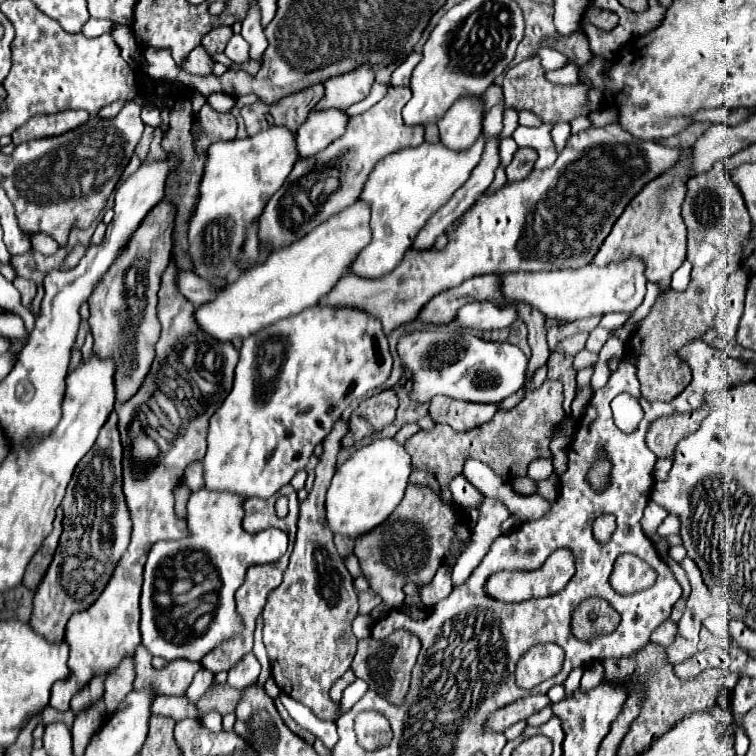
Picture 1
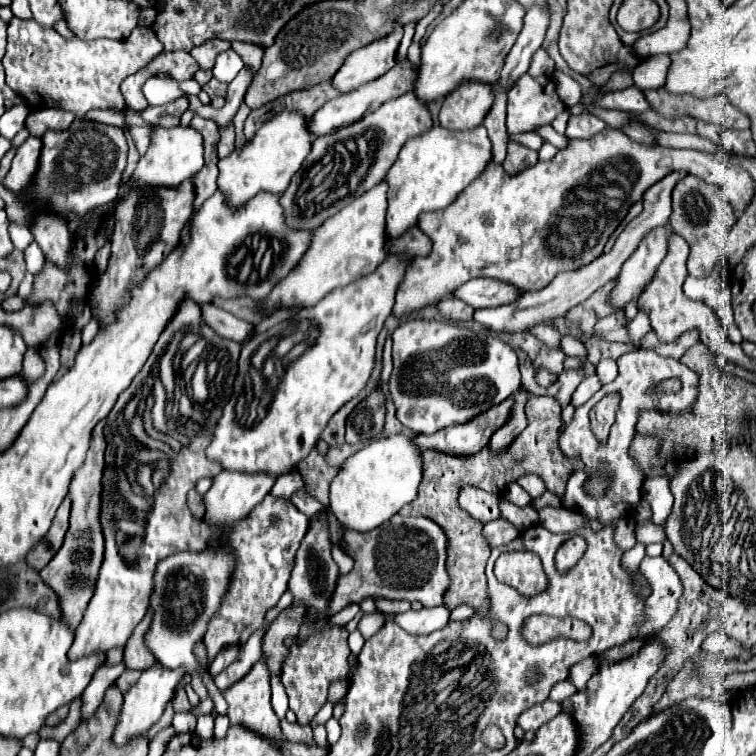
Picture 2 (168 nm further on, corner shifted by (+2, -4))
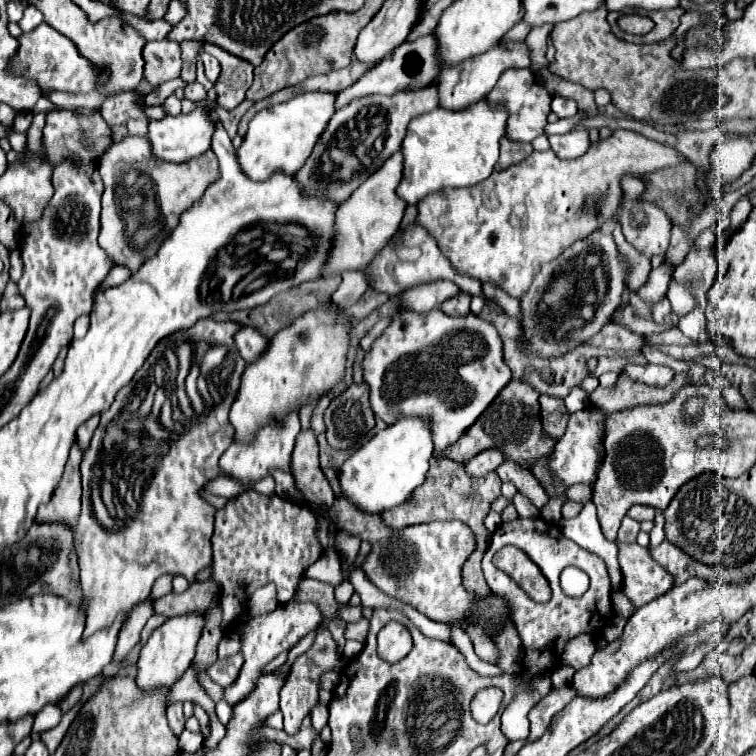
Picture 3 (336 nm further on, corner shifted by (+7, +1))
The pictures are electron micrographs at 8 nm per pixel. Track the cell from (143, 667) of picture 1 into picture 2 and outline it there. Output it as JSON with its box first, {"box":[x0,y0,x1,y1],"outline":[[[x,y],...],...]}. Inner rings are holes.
{"box":[172,684,190,712],"outline":[[[178,684],[176,692],[174,692],[174,698],[172,698],[172,706],[174,706],[174,712],[188,712],[190,702],[188,702],[188,696],[186,696],[186,690],[184,690],[184,684]]]}

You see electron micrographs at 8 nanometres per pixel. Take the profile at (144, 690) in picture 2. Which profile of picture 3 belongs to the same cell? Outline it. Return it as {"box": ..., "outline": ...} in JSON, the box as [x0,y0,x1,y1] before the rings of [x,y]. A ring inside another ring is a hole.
{"box":[137,613,205,691],"outline":[[[187,613],[179,617],[169,617],[159,629],[155,629],[141,649],[141,657],[137,661],[137,685],[147,691],[153,687],[171,687],[177,679],[181,679],[181,675],[193,663],[195,645],[201,637],[203,625],[205,613]]]}

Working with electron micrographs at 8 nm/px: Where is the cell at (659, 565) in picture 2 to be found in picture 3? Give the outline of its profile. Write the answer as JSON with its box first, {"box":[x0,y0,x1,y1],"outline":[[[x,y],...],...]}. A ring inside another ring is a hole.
{"box":[649,511,665,547],"outline":[[[657,511],[654,522],[655,526],[653,529],[651,529],[651,545],[649,545],[649,547],[653,547],[653,545],[659,545],[659,543],[665,539],[665,519],[661,511]]]}

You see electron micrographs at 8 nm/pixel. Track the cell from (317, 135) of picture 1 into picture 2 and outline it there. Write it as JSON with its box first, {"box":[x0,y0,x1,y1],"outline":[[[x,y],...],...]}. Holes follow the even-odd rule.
{"box":[308,60,416,138],"outline":[[[404,60],[402,64],[396,64],[390,72],[386,72],[382,78],[378,78],[378,80],[374,80],[374,82],[368,82],[368,84],[362,86],[360,90],[354,90],[352,94],[342,94],[342,96],[334,98],[334,100],[326,102],[326,106],[322,106],[314,116],[310,116],[308,130],[312,132],[314,138],[318,138],[318,136],[330,134],[330,132],[334,132],[334,130],[338,130],[338,128],[350,126],[350,124],[358,122],[364,114],[378,110],[378,106],[382,106],[382,104],[388,102],[390,98],[396,98],[398,94],[410,92],[414,78],[416,78],[416,72],[412,72],[410,62]]]}

